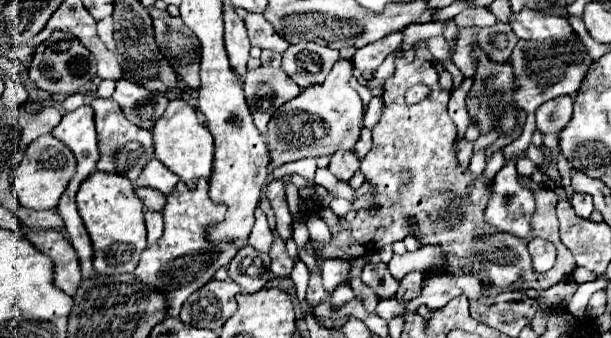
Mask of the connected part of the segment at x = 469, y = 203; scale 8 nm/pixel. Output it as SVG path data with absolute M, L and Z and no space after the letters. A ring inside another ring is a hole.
M395 51L395 73L383 85L383 103L383 115L373 127L373 147L361 161L365 181L371 185L369 195L375 193L373 203L369 207L363 207L351 223L341 219L339 225L331 229L333 237L329 243L311 241L319 269L317 273L311 273L307 301L311 305L319 305L331 297L321 281L321 263L325 259L349 261L367 253L375 253L383 245L403 241L407 237L405 219L417 223L417 231L421 231L421 239L425 239L425 243L455 247L455 235L457 243L461 243L461 251L443 251L445 263L427 267L423 271L423 279L431 271L443 271L451 275L471 273L481 281L485 295L489 295L487 287L503 291L515 285L521 275L519 267L523 267L523 255L525 259L529 257L529 241L487 225L485 207L493 193L493 179L487 179L485 175L473 175L469 169L459 167L453 149L457 127L447 115L449 91L439 85L439 75L433 69L433 63L429 63L427 59L405 61L403 51ZM413 83L425 83L433 89L431 95L419 105L407 105L403 97L407 87L411 87ZM371 209L375 209L377 213L371 215Z

